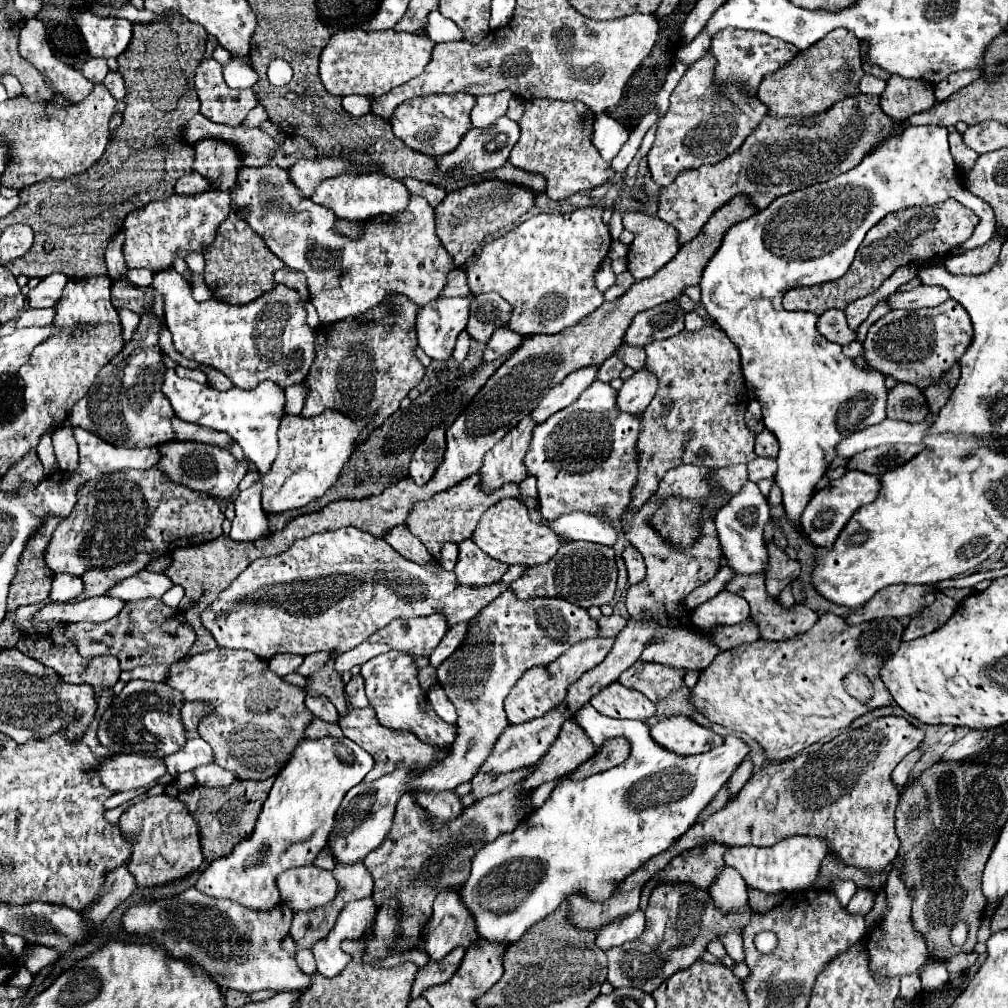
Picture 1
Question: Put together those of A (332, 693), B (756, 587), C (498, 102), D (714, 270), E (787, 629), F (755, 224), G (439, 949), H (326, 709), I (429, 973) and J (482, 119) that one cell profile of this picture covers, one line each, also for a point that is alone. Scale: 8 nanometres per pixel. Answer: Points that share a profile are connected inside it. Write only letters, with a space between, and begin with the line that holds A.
A
B E
C J
D F
G
H
I

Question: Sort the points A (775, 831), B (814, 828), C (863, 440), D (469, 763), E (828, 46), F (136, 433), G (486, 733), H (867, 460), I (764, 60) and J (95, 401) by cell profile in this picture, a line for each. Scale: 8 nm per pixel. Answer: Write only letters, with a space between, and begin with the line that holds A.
A B
C
D G
E
F J
H
I

